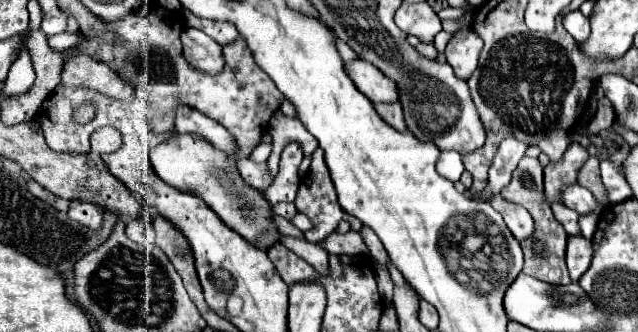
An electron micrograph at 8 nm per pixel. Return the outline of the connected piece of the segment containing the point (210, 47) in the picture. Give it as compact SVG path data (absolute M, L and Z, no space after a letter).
M187 27L181 33L181 43L183 43L183 57L187 59L189 65L211 75L223 71L225 67L223 49L217 41L207 37L203 31Z

